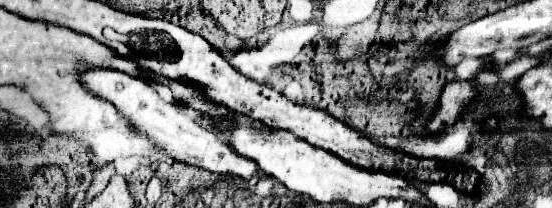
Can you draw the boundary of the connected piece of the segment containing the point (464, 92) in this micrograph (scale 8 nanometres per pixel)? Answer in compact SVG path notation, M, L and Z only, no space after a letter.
M455 80L449 82L441 94L441 104L437 114L431 118L431 122L427 124L427 128L431 132L441 130L447 124L455 124L461 118L463 106L467 106L475 96L475 88L473 82L463 82L463 80Z

